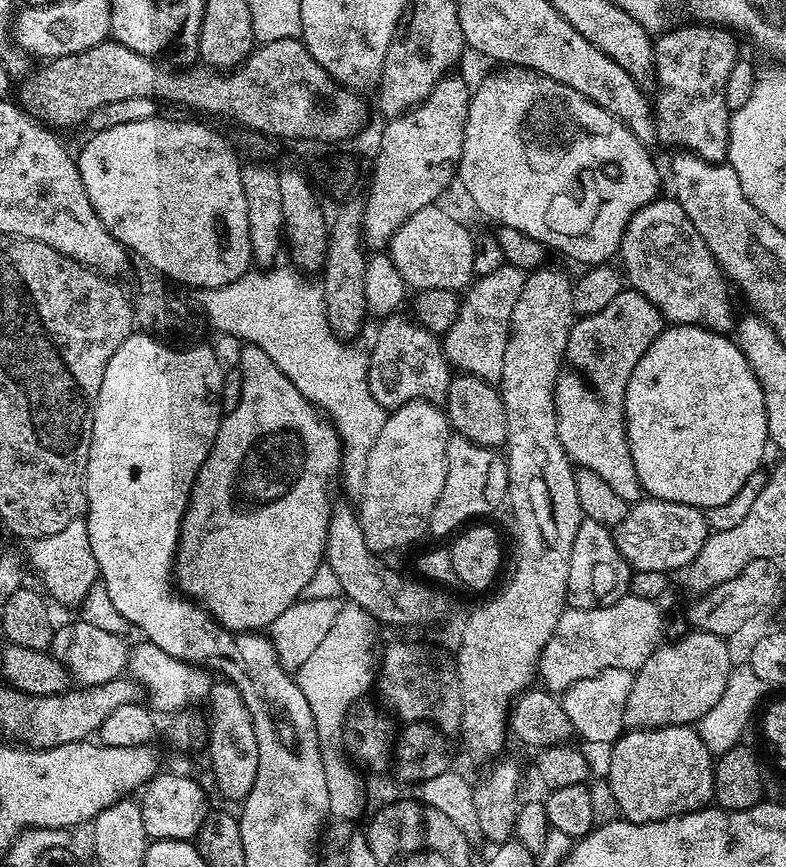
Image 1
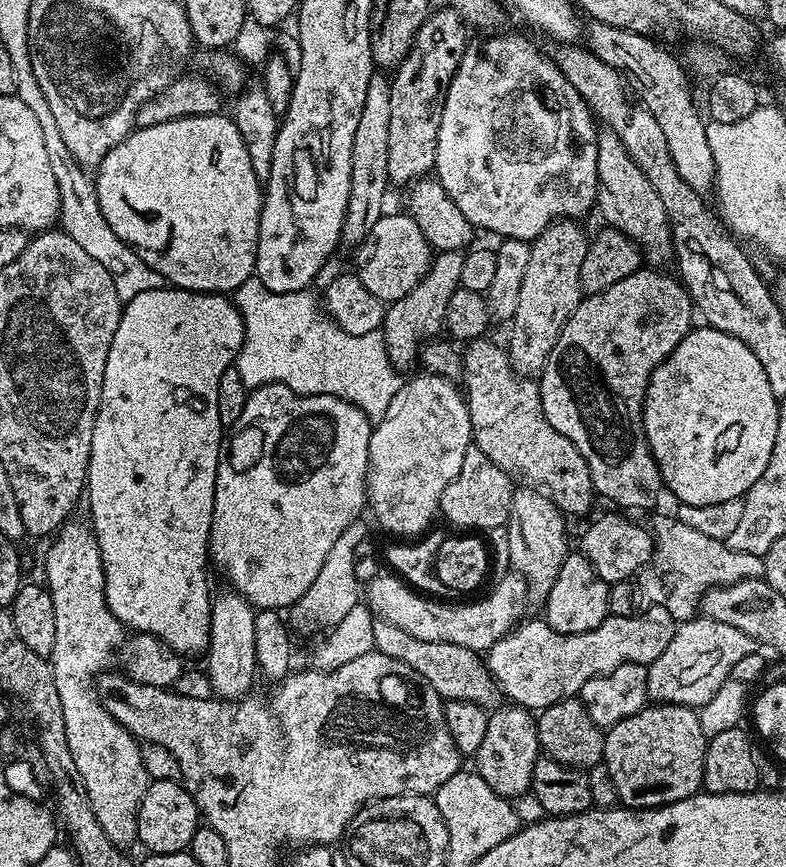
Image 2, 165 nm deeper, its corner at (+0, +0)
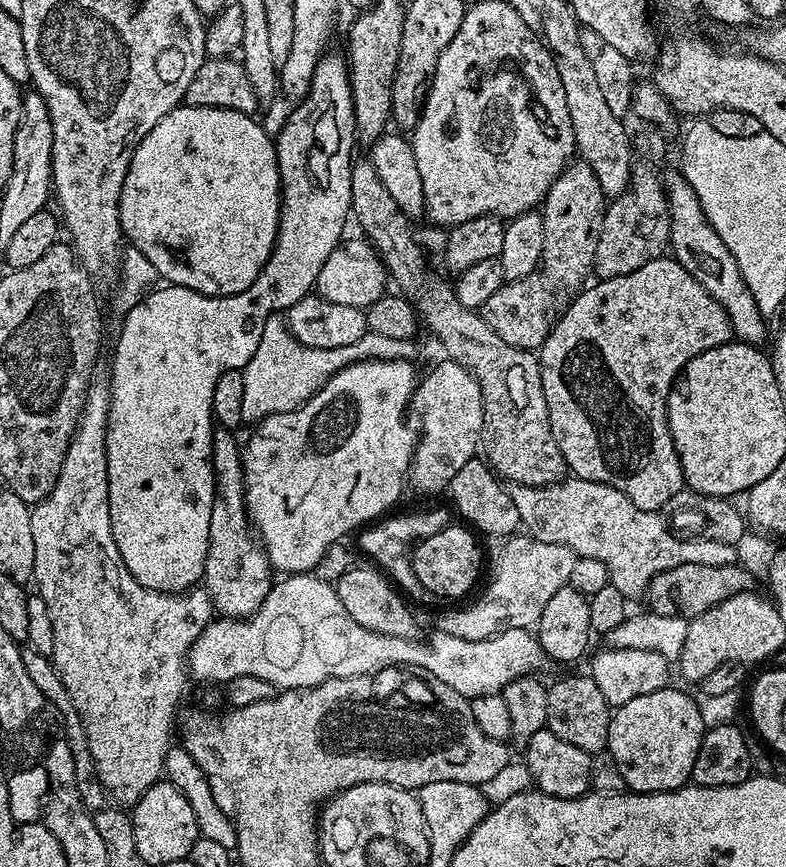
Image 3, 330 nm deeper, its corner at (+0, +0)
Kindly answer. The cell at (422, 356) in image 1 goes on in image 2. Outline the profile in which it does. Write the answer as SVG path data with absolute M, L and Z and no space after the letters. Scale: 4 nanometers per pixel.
M436 252L432 257L432 265L428 273L421 278L418 286L410 290L402 298L391 301L384 313L382 331L386 342L386 354L390 354L390 362L398 370L405 370L422 356L422 345L429 338L437 335L436 331L444 328L446 306L450 302L450 294L460 287L462 278L462 262L464 252Z

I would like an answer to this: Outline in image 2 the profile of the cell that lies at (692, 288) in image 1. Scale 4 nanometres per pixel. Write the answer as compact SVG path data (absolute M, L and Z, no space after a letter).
M607 130L597 131L596 149L598 150L598 178L600 187L596 193L598 212L604 215L603 223L610 228L627 234L642 250L642 256L649 265L664 266L664 263L673 259L672 231L670 222L666 218L666 206L662 206L662 198L654 191L654 186L638 170L637 164L632 161L622 140L616 134Z

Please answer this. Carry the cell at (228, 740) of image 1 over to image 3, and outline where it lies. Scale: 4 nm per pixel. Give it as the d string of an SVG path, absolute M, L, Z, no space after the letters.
M217 427L212 433L212 475L216 477L216 497L214 498L214 506L210 514L210 538L208 539L208 549L206 550L206 562L204 563L204 575L202 577L203 587L212 598L213 609L221 617L229 620L247 620L256 613L262 606L262 602L266 602L266 594L272 589L274 583L274 569L268 562L268 555L264 553L264 546L260 543L257 533L250 527L248 518L248 507L244 501L244 458L242 455L241 441L236 441L231 431L227 428Z

